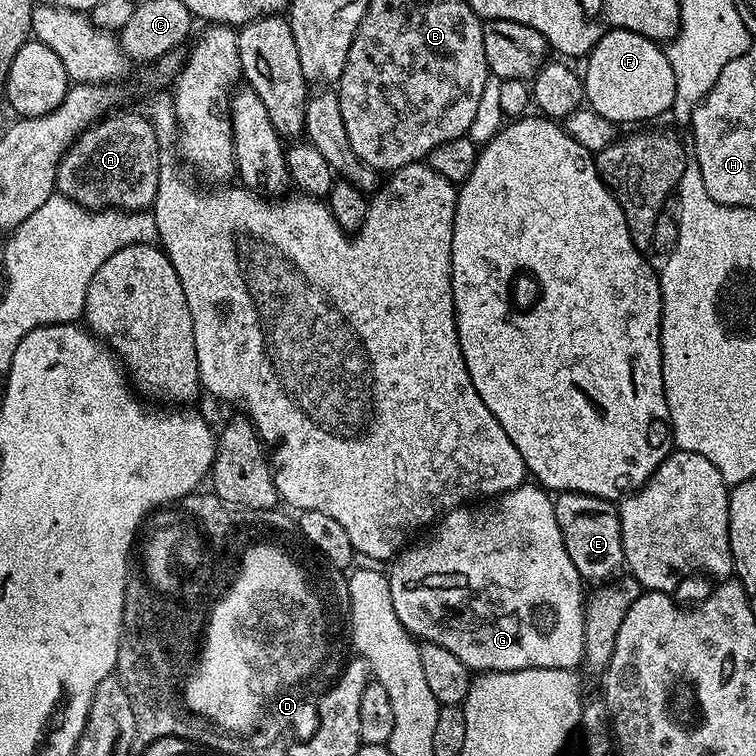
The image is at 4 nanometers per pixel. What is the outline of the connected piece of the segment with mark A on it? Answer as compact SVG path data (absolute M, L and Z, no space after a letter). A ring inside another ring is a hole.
M113 111L102 120L91 124L80 137L66 150L60 159L56 175L56 192L70 198L83 208L103 210L148 210L151 209L154 198L158 194L158 174L160 173L161 146L156 137L154 126L147 115L136 112Z

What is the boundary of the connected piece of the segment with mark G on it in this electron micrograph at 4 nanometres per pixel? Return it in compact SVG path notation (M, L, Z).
M525 482L519 484L514 490L495 497L491 502L481 504L484 504L481 508L472 508L476 506L451 508L437 519L431 531L424 534L429 534L429 536L421 535L415 542L409 543L391 561L392 572L387 573L387 578L390 586L390 602L394 602L394 614L398 614L398 622L402 622L402 626L417 641L437 644L450 650L450 654L454 654L463 664L468 665L469 669L475 670L477 673L509 672L527 668L579 669L584 664L584 643L586 642L584 633L586 588L574 562L570 562L570 554L566 554L566 542L562 542L562 530L558 530L558 518L553 497L539 484Z

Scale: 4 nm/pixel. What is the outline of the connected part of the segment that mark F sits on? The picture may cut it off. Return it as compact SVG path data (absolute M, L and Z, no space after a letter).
M614 28L606 33L589 52L586 61L586 70L583 69L582 79L584 81L585 103L618 126L653 121L668 111L672 104L677 103L677 86L674 81L673 66L670 65L667 51L655 40L650 40L640 32L628 31L625 28Z

